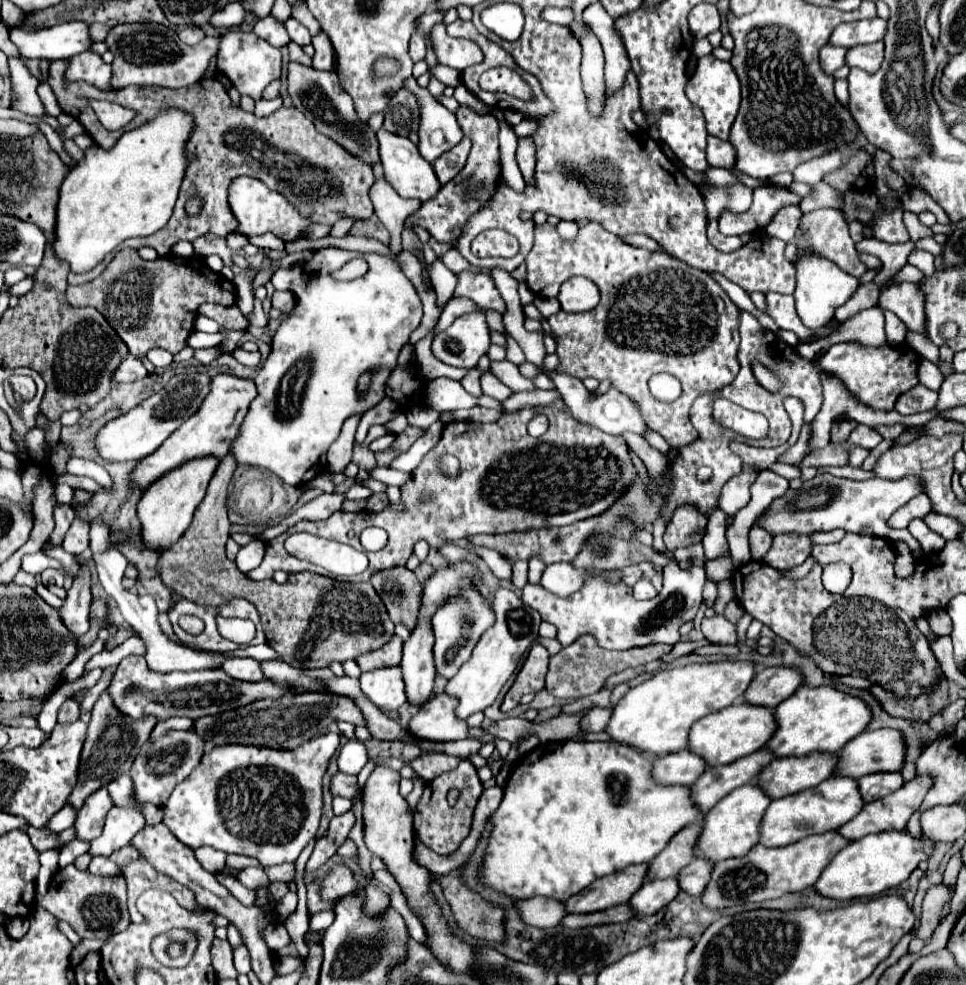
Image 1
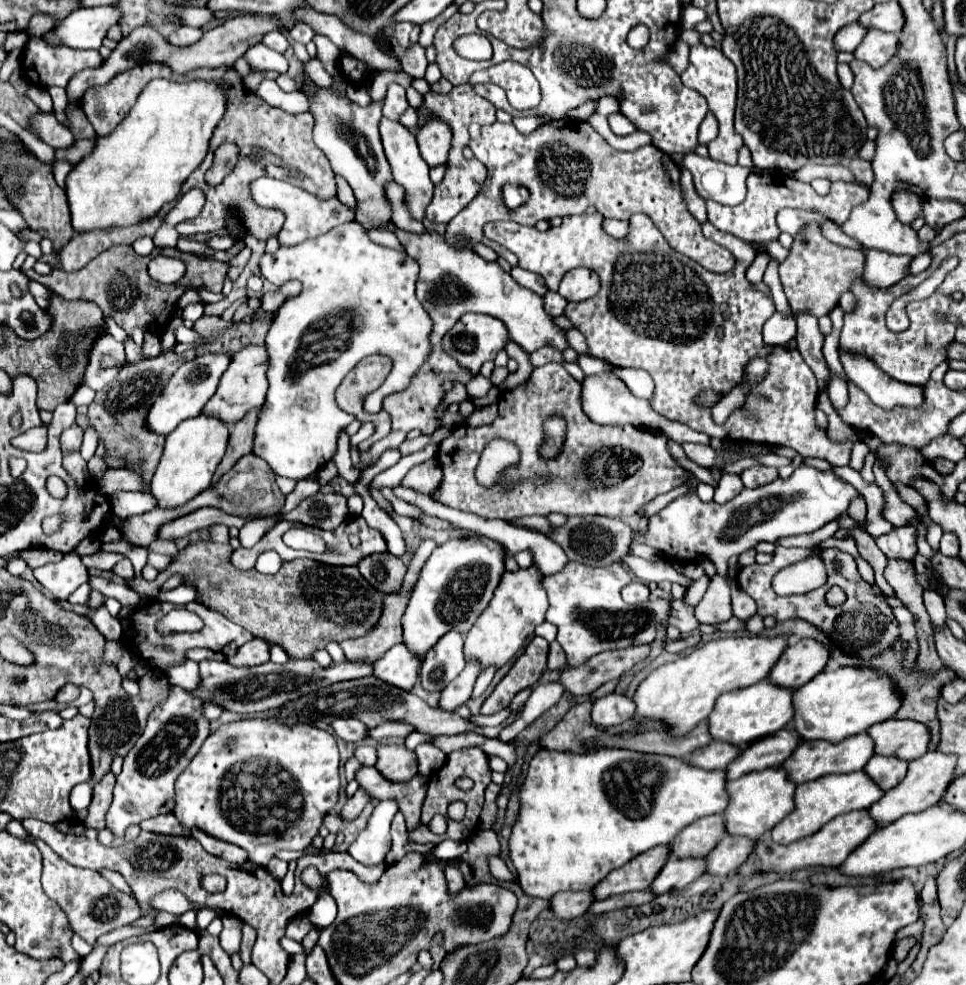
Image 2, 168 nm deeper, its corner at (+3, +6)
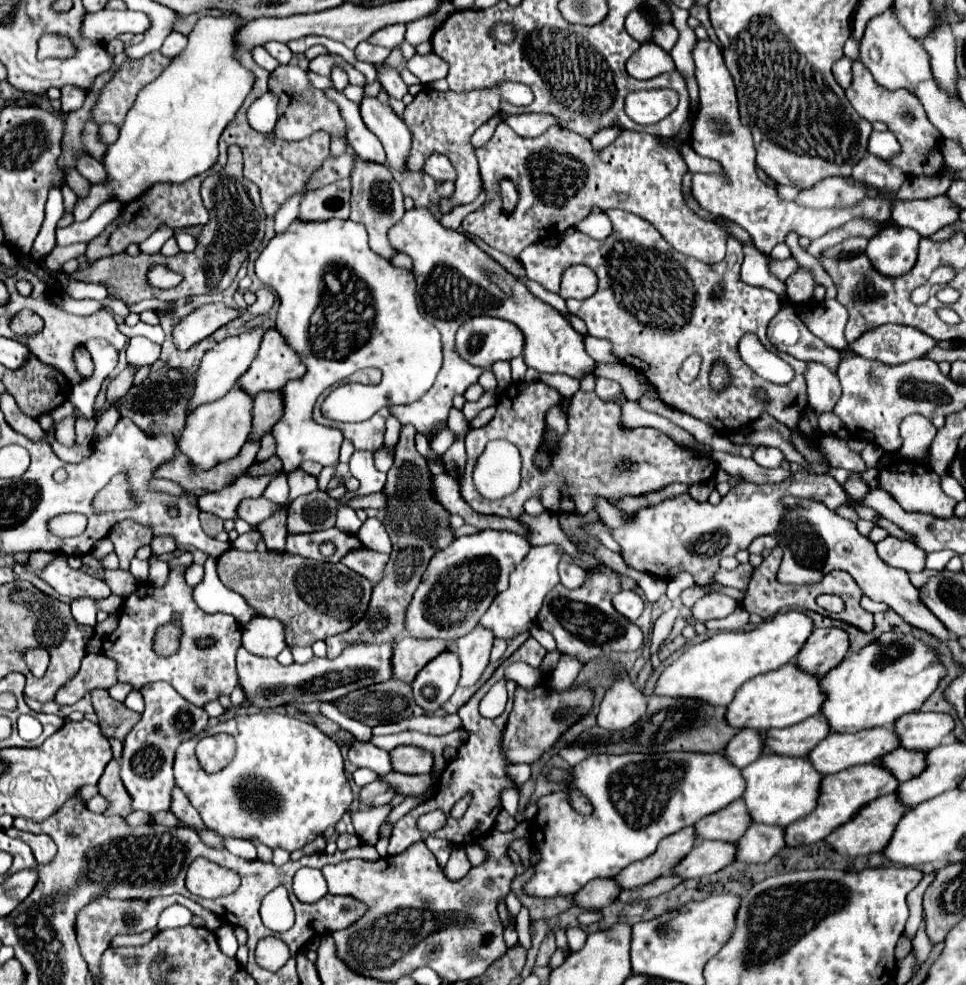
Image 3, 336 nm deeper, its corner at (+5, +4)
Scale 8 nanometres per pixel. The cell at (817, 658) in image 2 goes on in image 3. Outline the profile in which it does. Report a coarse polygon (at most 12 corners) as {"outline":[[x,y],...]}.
{"outline":[[814,629],[796,663],[826,675],[848,653],[848,633]]}

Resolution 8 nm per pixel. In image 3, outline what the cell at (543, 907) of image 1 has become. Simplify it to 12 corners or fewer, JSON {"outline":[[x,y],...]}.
{"outline":[[594,879],[576,893],[576,903],[600,911],[622,889],[616,879]]}

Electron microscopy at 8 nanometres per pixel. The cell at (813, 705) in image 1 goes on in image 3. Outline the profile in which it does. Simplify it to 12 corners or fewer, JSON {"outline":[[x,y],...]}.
{"outline":[[882,633],[822,677],[838,733],[920,711],[946,667],[912,633]]}

